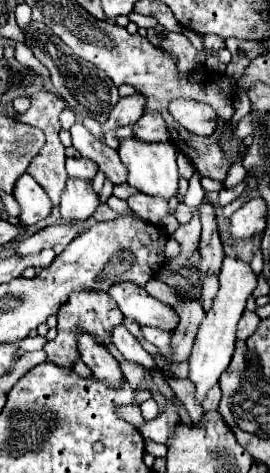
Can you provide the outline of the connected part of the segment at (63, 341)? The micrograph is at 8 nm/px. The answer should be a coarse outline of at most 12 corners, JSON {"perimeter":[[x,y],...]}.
{"perimeter":[[75,292],[57,314],[47,360],[73,370],[77,334],[101,346],[125,316],[105,292]]}

